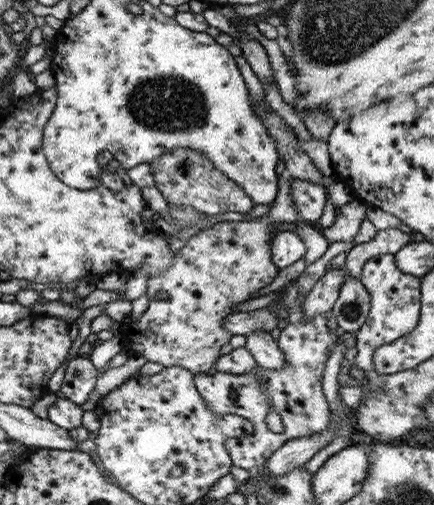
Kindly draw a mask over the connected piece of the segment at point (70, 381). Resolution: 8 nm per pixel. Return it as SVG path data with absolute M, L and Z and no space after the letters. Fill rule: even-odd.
M76 356L67 361L64 377L60 383L60 392L66 400L82 404L94 388L98 372L86 357Z

